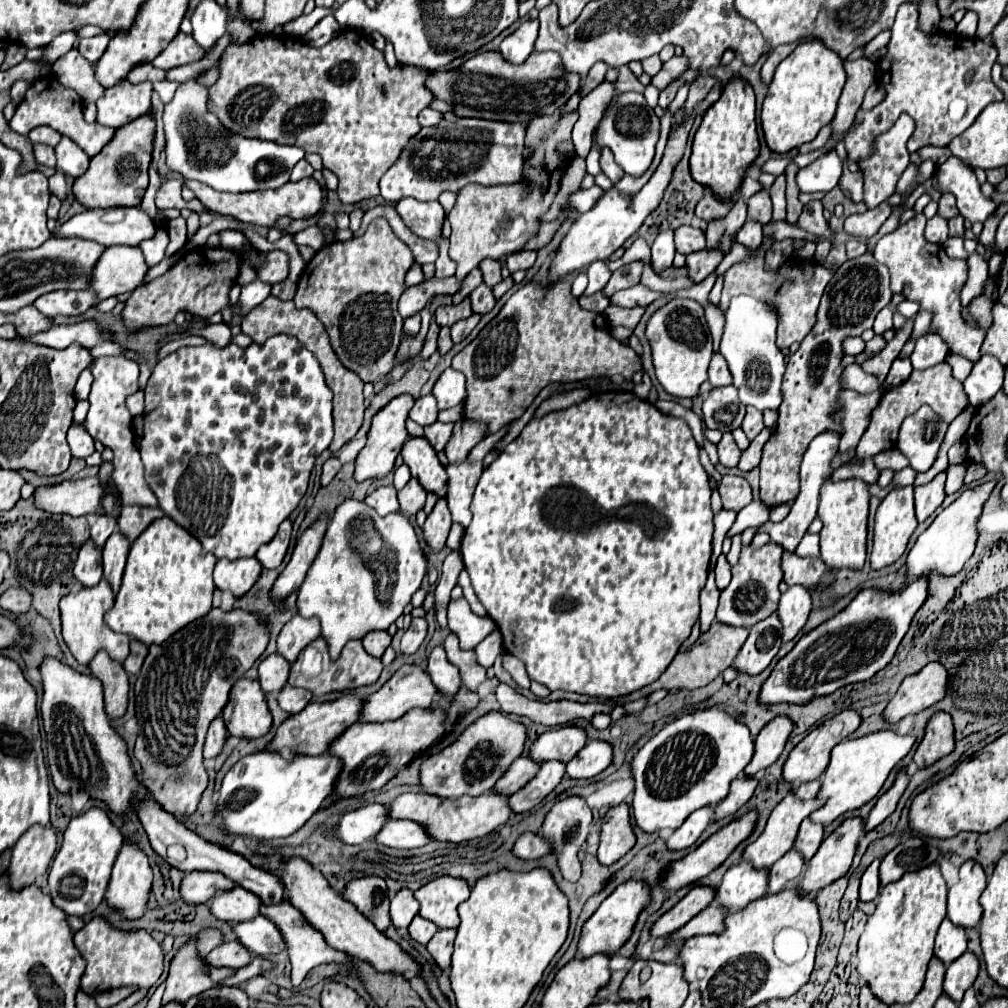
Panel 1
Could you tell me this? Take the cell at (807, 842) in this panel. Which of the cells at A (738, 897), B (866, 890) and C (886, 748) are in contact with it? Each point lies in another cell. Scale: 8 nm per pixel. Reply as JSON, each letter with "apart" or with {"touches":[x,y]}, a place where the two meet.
{"A":"apart","B":"apart","C":{"touches":[816,822]}}

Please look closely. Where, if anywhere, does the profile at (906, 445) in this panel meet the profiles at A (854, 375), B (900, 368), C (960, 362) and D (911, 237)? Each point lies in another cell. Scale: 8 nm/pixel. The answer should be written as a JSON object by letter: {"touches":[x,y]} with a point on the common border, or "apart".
{"A":"apart","B":"apart","C":"apart","D":"apart"}

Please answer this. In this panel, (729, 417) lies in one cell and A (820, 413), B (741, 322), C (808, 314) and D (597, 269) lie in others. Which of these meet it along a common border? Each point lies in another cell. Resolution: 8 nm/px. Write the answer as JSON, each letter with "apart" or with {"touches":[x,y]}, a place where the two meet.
{"A":"apart","B":{"touches":[738,394]},"C":"apart","D":"apart"}

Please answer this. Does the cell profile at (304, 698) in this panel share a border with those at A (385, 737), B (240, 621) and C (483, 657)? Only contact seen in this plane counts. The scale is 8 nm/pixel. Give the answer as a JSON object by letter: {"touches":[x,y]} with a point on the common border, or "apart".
{"A":"apart","B":"apart","C":"apart"}

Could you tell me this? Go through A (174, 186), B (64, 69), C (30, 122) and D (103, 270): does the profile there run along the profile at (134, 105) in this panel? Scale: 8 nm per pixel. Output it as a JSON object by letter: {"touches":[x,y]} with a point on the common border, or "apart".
{"A":"apart","B":{"touches":[100,96]},"C":{"touches":[105,124]},"D":"apart"}

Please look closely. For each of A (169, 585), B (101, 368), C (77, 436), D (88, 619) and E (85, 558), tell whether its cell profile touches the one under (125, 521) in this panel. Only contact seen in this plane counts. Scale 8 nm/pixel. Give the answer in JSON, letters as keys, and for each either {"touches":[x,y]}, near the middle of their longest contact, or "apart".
{"A":{"touches":[147,527]},"B":{"touches":[140,505]},"C":"apart","D":"apart","E":"apart"}

